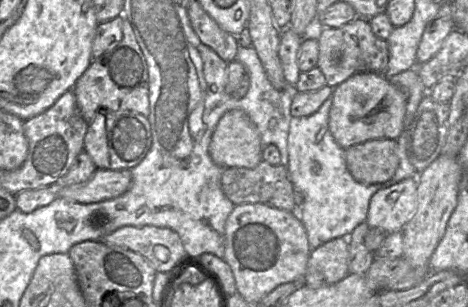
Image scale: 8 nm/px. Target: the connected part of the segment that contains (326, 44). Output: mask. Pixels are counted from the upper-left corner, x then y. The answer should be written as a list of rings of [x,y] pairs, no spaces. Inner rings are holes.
[[[357,17],[341,27],[320,27],[310,34],[313,34],[318,41],[317,67],[322,71],[326,85],[329,87],[335,88],[353,74],[359,72],[383,73],[388,65],[387,42],[373,33],[369,19]]]

